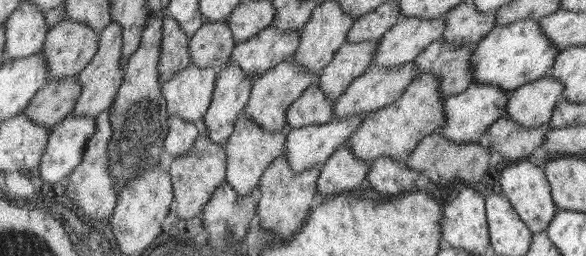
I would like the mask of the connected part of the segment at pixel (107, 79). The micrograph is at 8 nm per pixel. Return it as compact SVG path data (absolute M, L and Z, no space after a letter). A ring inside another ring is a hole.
M111 22L102 32L99 33L99 50L96 56L83 71L78 73L81 82L81 95L77 100L72 115L97 117L102 111L106 111L116 101L119 88L124 83L125 72L121 67L124 50L123 28L121 24Z

